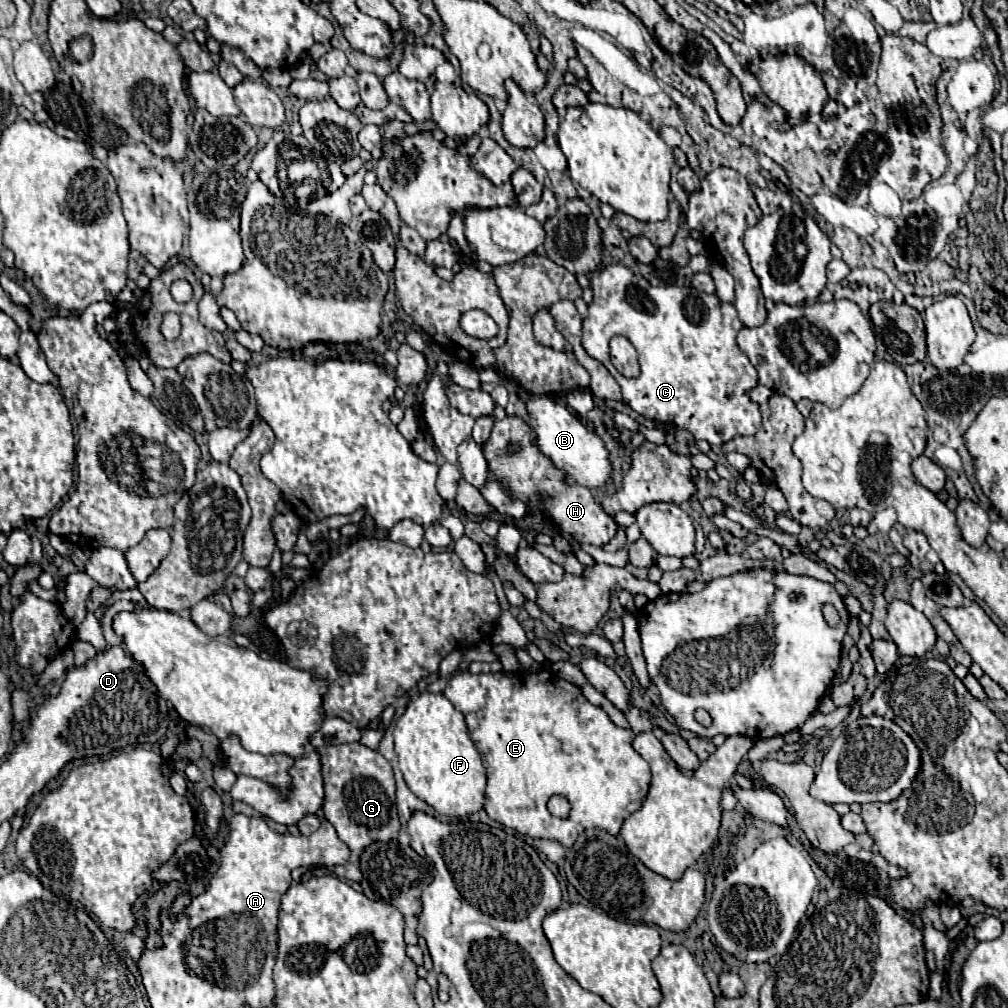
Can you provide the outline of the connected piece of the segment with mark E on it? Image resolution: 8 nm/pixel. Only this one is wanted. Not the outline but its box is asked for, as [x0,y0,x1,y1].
[443,669,651,847]

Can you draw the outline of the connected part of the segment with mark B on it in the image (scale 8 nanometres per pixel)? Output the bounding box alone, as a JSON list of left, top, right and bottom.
[525,395,613,487]

